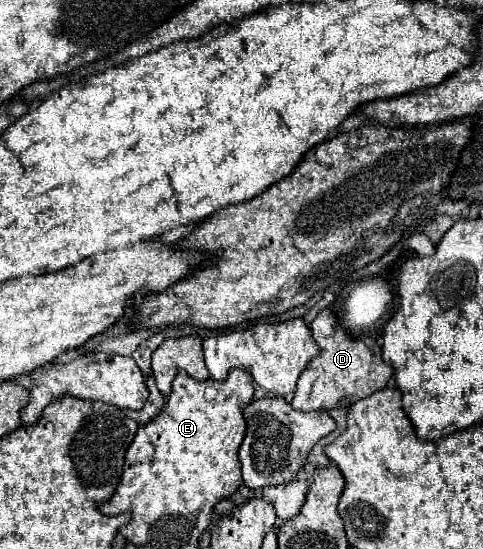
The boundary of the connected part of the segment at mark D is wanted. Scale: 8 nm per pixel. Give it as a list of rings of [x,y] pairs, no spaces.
[[[322,310],[316,320],[310,324],[312,336],[320,346],[316,358],[310,360],[306,370],[300,374],[298,388],[292,398],[292,406],[296,410],[332,410],[350,402],[350,406],[382,388],[388,386],[392,378],[392,368],[384,364],[382,350],[372,336],[352,336],[346,332],[332,310]]]

